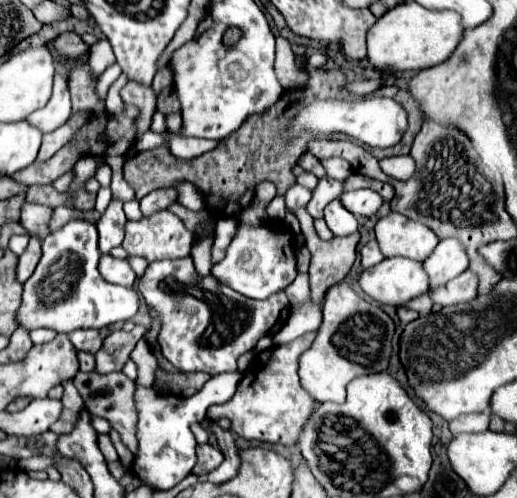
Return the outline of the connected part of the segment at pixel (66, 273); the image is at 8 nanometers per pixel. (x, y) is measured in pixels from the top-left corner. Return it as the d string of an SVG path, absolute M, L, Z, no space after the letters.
M71 220L61 230L49 234L43 240L43 256L35 272L23 284L23 304L17 310L17 324L29 332L49 328L67 334L131 320L139 308L139 296L133 288L115 286L101 278L97 270L99 254L97 228L83 220Z

